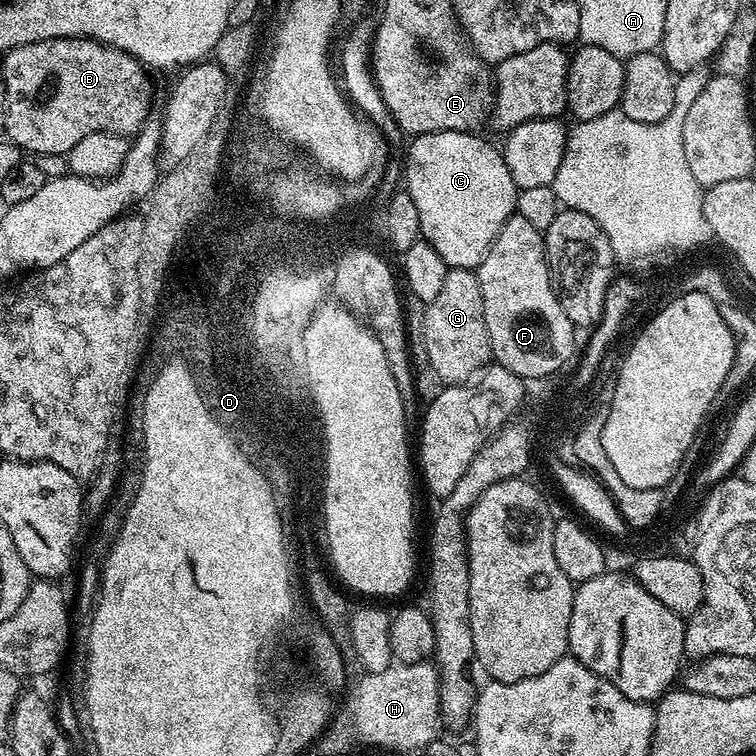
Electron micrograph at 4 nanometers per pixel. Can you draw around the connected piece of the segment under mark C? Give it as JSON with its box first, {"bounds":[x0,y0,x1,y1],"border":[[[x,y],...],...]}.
{"bounds":[404,132,517,270],"border":[[[431,132],[425,136],[415,137],[407,145],[406,161],[408,165],[404,168],[404,180],[406,183],[406,191],[410,194],[410,198],[414,198],[414,207],[418,209],[418,222],[420,223],[420,234],[423,239],[428,241],[430,246],[434,246],[434,250],[438,250],[438,254],[442,254],[442,258],[448,263],[449,268],[471,268],[473,270],[480,267],[480,263],[488,256],[490,246],[494,242],[494,238],[502,230],[502,226],[515,213],[516,210],[516,194],[517,186],[514,178],[510,178],[510,170],[504,161],[504,153],[499,147],[496,148],[492,144],[487,144],[480,137],[480,134],[470,132]]]}

